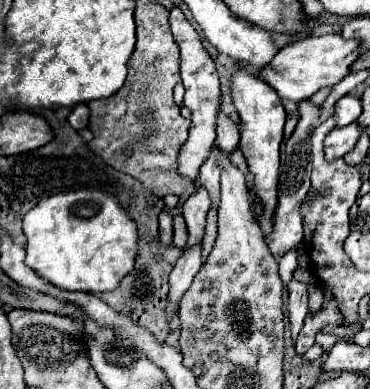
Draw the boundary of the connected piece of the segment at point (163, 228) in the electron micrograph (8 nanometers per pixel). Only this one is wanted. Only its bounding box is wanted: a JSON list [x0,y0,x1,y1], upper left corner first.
[158,210,172,246]

